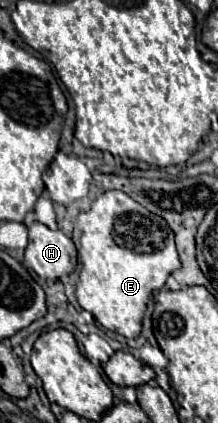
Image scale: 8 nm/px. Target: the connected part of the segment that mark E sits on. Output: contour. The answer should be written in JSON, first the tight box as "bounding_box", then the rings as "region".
{"bounding_box":[76,191,180,339],"region":[[[122,191],[102,193],[92,203],[90,211],[78,215],[76,227],[80,227],[78,257],[82,261],[80,281],[76,285],[76,299],[78,299],[80,307],[84,311],[92,313],[94,319],[104,329],[116,331],[128,339],[138,337],[140,329],[142,329],[142,317],[144,317],[144,311],[146,311],[146,305],[148,305],[152,293],[158,291],[160,287],[164,287],[168,275],[180,267],[172,229],[168,227],[168,223],[162,217],[146,211],[146,207],[142,207],[140,203],[130,199]]]}

